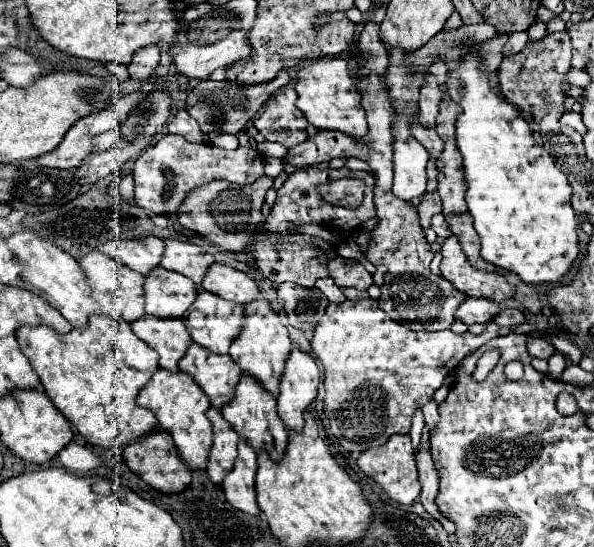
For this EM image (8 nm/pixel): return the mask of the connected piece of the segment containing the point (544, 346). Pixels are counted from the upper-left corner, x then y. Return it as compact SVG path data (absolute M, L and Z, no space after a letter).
M533 336L527 342L527 350L529 350L531 356L537 356L537 358L551 358L555 354L555 348L547 340L543 340L539 336Z

